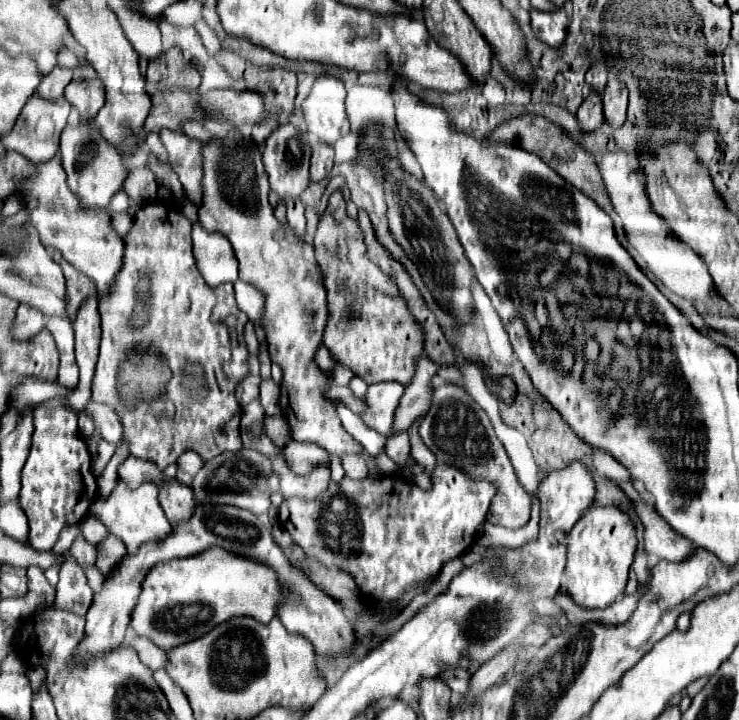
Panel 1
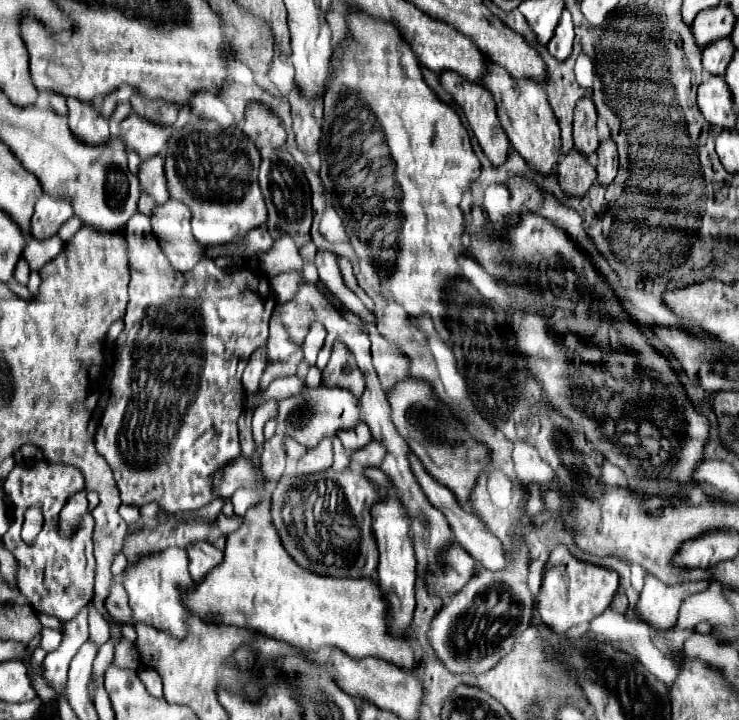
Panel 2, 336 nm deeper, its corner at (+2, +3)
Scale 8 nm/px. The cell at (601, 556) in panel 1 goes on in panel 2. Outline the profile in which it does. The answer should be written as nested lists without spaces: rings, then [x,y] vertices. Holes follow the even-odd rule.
[[[557,546],[545,564],[541,592],[537,594],[537,614],[543,624],[555,632],[565,634],[569,628],[579,626],[583,622],[591,622],[599,616],[613,600],[615,590],[619,586],[619,576],[615,570],[607,570],[593,564],[583,564],[575,560],[565,546]]]

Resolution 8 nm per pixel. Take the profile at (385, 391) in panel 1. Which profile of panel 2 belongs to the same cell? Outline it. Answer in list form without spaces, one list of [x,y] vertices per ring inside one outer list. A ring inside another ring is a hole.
[[[321,384],[319,388],[303,388],[299,394],[281,400],[277,406],[277,420],[285,424],[285,436],[311,450],[323,438],[331,438],[343,428],[353,428],[359,422],[359,402],[345,388],[327,388]]]

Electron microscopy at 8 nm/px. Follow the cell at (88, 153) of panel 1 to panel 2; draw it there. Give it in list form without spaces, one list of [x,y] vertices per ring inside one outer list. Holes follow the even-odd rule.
[[[43,194],[37,204],[35,212],[31,216],[31,236],[37,240],[45,240],[49,236],[55,236],[57,230],[63,226],[65,220],[73,216],[71,202],[67,198],[53,198],[49,194]]]

